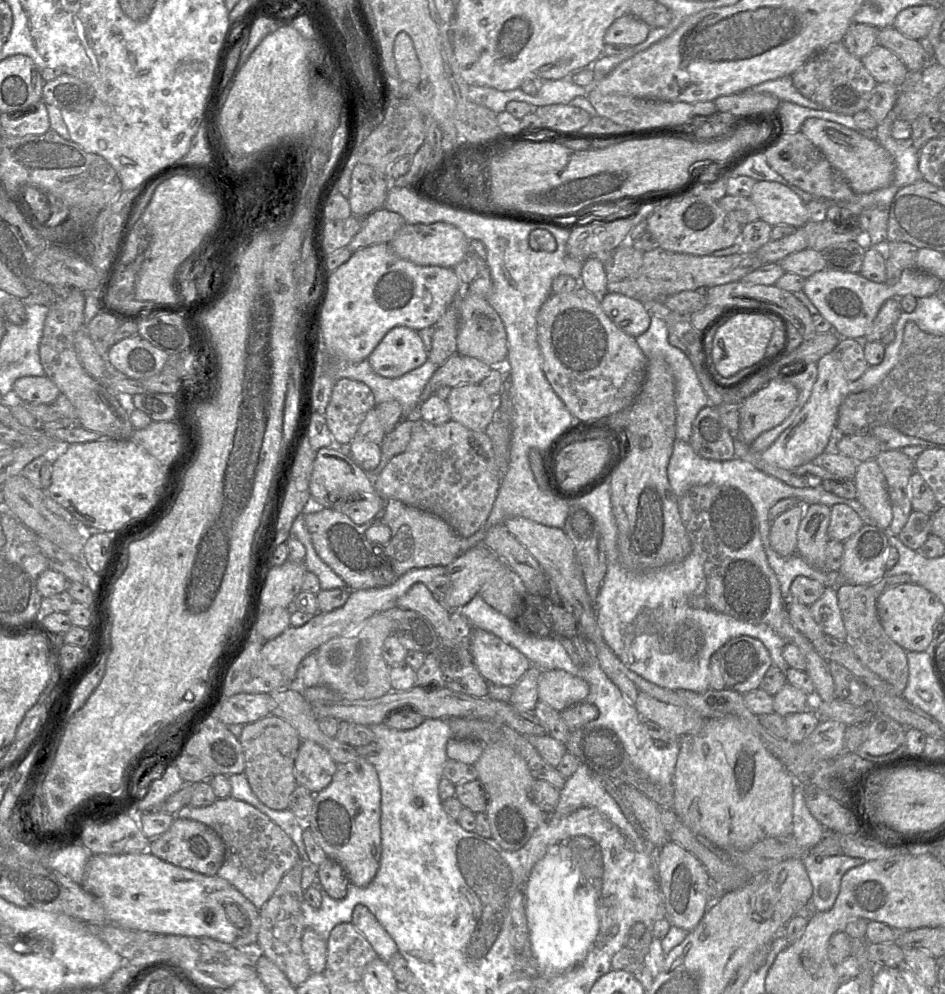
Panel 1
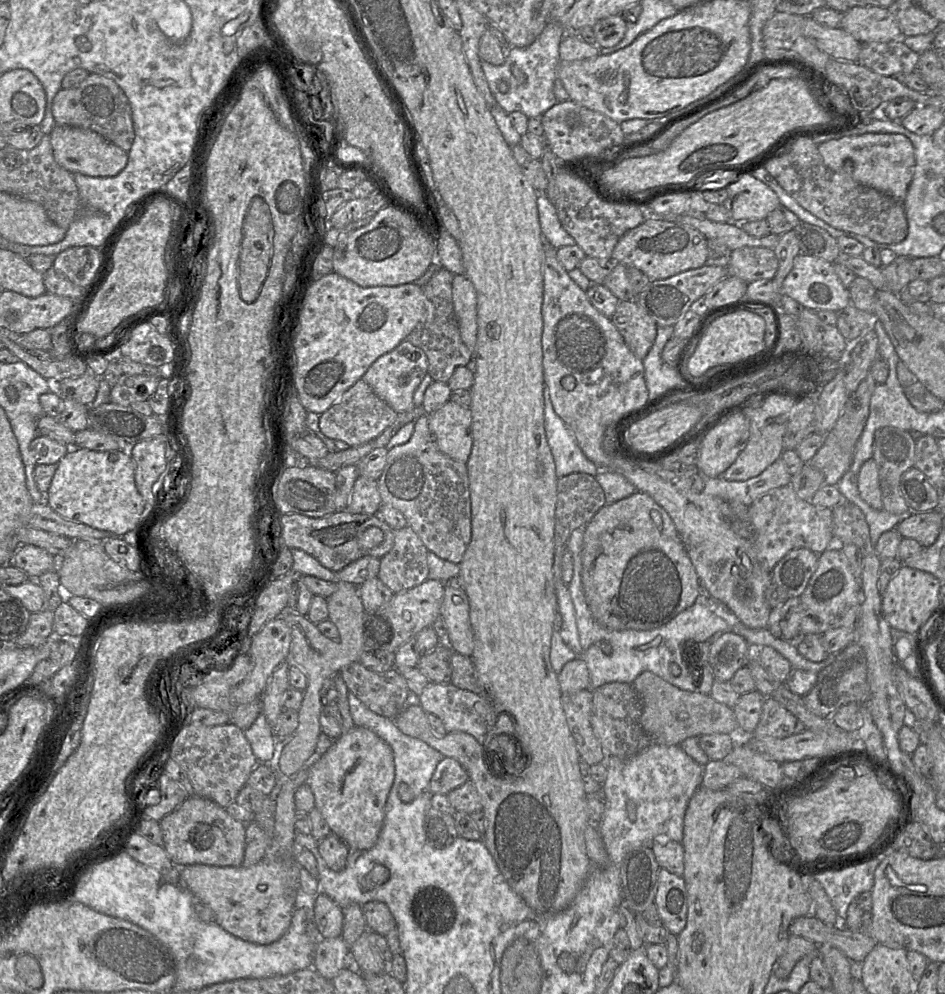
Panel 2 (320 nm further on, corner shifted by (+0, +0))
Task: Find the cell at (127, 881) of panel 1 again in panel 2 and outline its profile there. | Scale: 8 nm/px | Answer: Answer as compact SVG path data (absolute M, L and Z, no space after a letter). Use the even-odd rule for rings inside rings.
M289 779L283 780L282 787L276 797L275 821L270 845L265 856L258 863L251 866L212 866L192 864L179 867L179 882L199 900L207 904L214 913L214 922L230 934L256 944L266 945L280 939L287 931L294 910L295 898L287 896L285 877L288 868L293 865L297 855L295 838L295 803L294 792L296 787Z

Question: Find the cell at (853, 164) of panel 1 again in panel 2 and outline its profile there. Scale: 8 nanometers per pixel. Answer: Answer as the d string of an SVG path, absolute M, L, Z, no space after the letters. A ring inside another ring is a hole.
M892 133L844 136L819 144L818 151L828 169L848 174L856 182L889 194L904 203L916 164L914 147L906 136Z

